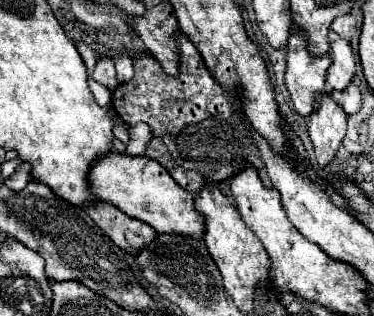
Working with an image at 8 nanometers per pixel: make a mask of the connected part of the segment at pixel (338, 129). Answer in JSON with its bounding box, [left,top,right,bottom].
[309,93,347,167]

